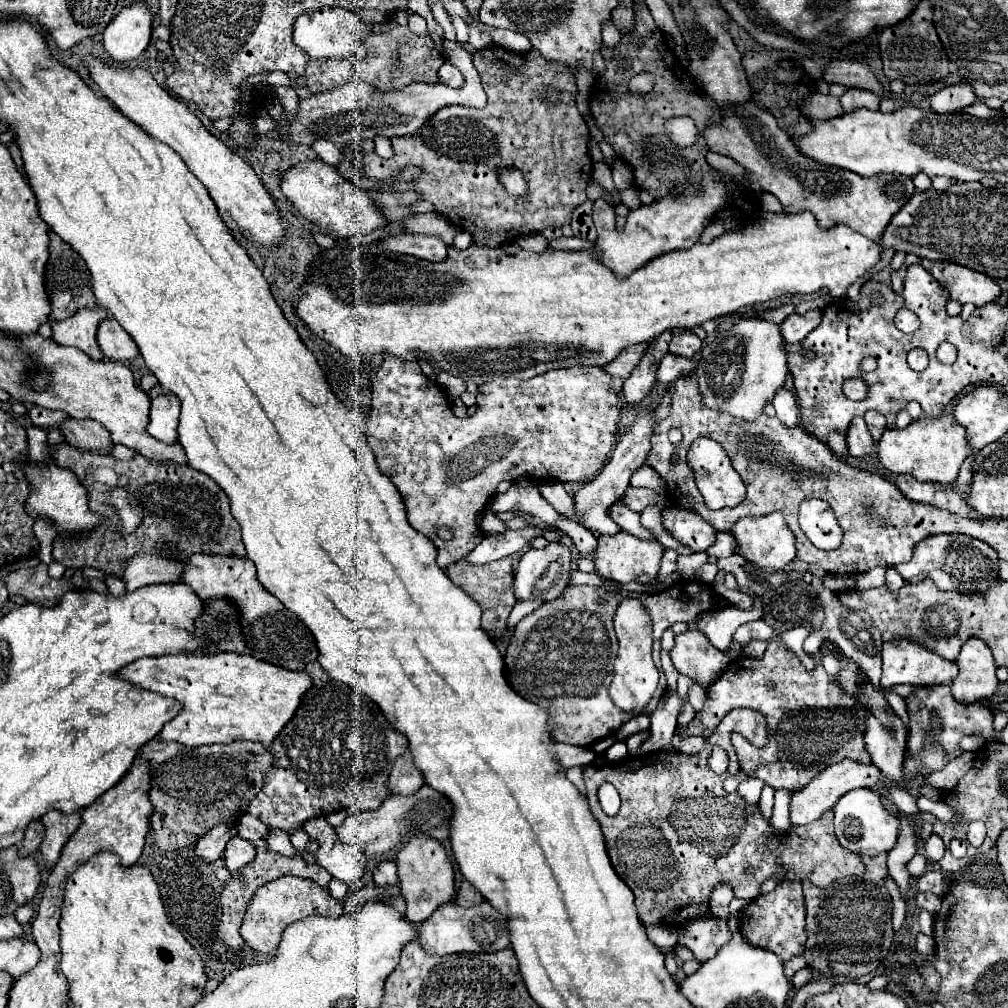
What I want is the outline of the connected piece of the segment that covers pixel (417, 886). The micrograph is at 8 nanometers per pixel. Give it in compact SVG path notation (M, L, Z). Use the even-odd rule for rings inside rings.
M414 834L398 850L396 866L400 876L400 890L406 900L406 918L414 924L424 922L440 904L454 898L454 868L440 842L426 834Z

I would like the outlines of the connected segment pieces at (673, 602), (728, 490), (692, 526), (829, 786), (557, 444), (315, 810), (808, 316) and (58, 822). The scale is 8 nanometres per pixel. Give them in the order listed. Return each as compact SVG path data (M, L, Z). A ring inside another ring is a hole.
M680 580L660 594L640 594L654 624L654 650L660 652L660 636L674 622L696 620L700 612L716 606L712 590L702 582Z
M698 438L690 448L688 462L696 472L698 490L710 508L736 506L744 500L744 482L716 442Z
M668 508L662 514L664 528L694 552L704 552L716 542L716 530L698 514L684 508Z
M842 760L838 764L832 764L826 770L822 770L820 774L816 774L816 778L812 778L808 782L808 786L792 792L792 796L790 796L790 822L794 826L810 824L816 818L820 818L826 810L834 808L838 798L844 796L846 792L850 792L854 788L872 788L872 786L876 786L878 780L880 780L880 772L876 770L876 766L864 766L854 760Z
M386 354L384 356L384 362L378 368L374 384L372 384L372 414L370 414L370 420L368 420L368 446L372 448L372 452L376 456L378 468L392 480L392 484L402 494L410 526L414 530L422 532L426 538L430 538L432 544L436 546L436 550L438 550L436 564L442 570L446 570L446 566L450 566L452 562L458 562L462 556L466 556L470 550L474 550L480 544L482 532L478 528L478 516L480 516L482 510L488 508L492 496L496 494L496 486L502 480L514 482L516 478L524 476L524 478L532 478L532 480L546 478L546 480L560 480L560 482L582 482L582 480L588 480L588 478L596 476L602 470L604 460L608 458L608 454L612 452L612 446L616 442L616 434L618 434L618 410L622 406L620 398L612 392L610 382L612 382L612 376L604 374L604 370L598 368L598 366L572 366L572 368L564 368L564 370L548 370L546 374L540 374L540 376L536 376L532 380L496 378L492 382L486 382L486 384L478 386L478 404L476 404L478 410L476 410L476 414L474 416L466 416L466 418L456 418L452 414L452 410L450 410L446 394L432 380L428 380L422 374L422 370L420 370L420 366L418 366L416 360L402 360L402 358L396 358L394 354ZM438 526L450 526L454 530L454 538L448 540L448 542L440 540L438 534L436 534Z
M310 662L306 674L312 680L312 688L304 694L294 718L282 728L282 732L272 742L272 768L264 774L264 786L256 798L252 798L248 806L248 814L260 818L270 830L298 830L306 820L328 816L334 810L348 808L356 804L362 794L362 780L364 780L364 810L374 810L382 804L388 790L388 774L392 762L404 752L408 746L408 738L392 728L392 724L384 718L382 710L368 700L358 690L352 690L348 684L340 684L326 676L324 668L318 662Z
M814 308L814 310L808 310L804 316L800 314L790 314L782 324L780 324L780 330L782 330L782 336L786 342L800 342L804 340L816 326L820 326L820 320L822 320L822 308Z
M52 810L46 816L42 816L42 822L46 826L46 836L40 846L40 852L46 858L48 866L52 868L60 856L62 846L68 842L72 832L80 826L80 812L64 814L60 810Z

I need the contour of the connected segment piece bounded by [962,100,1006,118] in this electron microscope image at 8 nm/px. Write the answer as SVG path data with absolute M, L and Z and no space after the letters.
M978 100L978 102L974 102L974 104L964 108L962 113L970 114L970 116L978 116L978 118L1000 118L1000 116L1006 116L1002 110L988 108L982 100Z

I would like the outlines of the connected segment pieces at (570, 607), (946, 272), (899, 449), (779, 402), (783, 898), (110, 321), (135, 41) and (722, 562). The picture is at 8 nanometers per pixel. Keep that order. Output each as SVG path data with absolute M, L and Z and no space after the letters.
M566 586L566 590L556 602L542 604L538 610L524 616L512 632L512 640L504 658L506 680L516 694L546 708L548 716L554 722L552 738L556 742L588 746L594 740L614 734L624 722L634 716L634 712L624 712L614 706L608 696L608 686L612 682L612 664L616 658L616 634L612 618L622 598L626 598L626 594L608 596L608 592L590 586Z
M922 260L920 264L938 280L938 284L948 292L950 300L984 306L988 302L998 300L998 296L1002 294L1000 286L992 278L960 264L932 260Z
M952 414L912 420L902 430L886 430L878 442L878 456L890 472L910 474L920 482L938 482L942 486L956 480L962 462L972 454L974 450L968 446L966 430L956 424L956 418Z
M788 386L776 390L776 398L772 400L776 408L776 416L784 426L798 426L798 402L794 392Z
M784 880L770 894L762 894L754 898L748 906L744 906L738 912L738 922L740 922L742 936L752 946L772 950L782 960L792 960L794 956L800 956L804 952L804 944L806 944L804 916L806 916L806 908L804 908L802 884Z
M106 318L100 322L98 344L108 360L130 360L138 356L136 342L126 334L126 330L114 318Z
M126 6L104 30L104 50L120 64L136 60L150 44L152 10L148 6Z
M734 554L726 558L718 559L718 568L724 570L724 577L727 573L734 574L739 587L754 588L757 596L764 595L764 589L755 581L748 578L744 570L745 559L739 554Z

